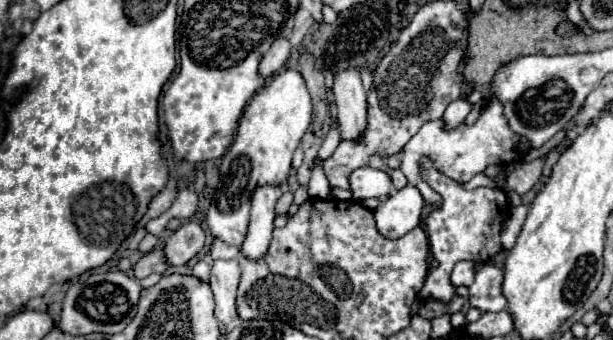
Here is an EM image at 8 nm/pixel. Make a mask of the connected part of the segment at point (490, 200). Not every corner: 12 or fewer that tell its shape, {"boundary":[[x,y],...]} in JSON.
{"boundary":[[433,160],[423,180],[441,194],[427,220],[433,258],[421,300],[451,302],[451,270],[505,248],[501,188],[465,190]]}

